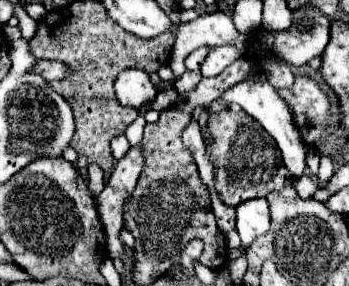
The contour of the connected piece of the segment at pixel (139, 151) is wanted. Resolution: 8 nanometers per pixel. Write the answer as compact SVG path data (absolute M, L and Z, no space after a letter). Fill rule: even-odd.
M133 146L117 164L107 180L103 192L97 196L97 206L101 214L101 222L107 234L107 252L109 258L123 260L125 246L121 242L121 228L123 228L123 204L133 194L137 178L143 168L143 146Z

